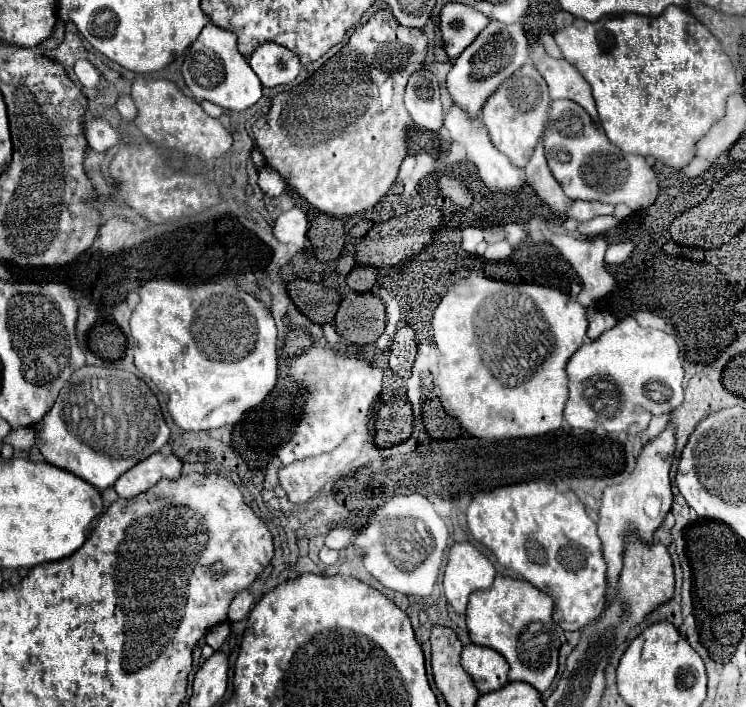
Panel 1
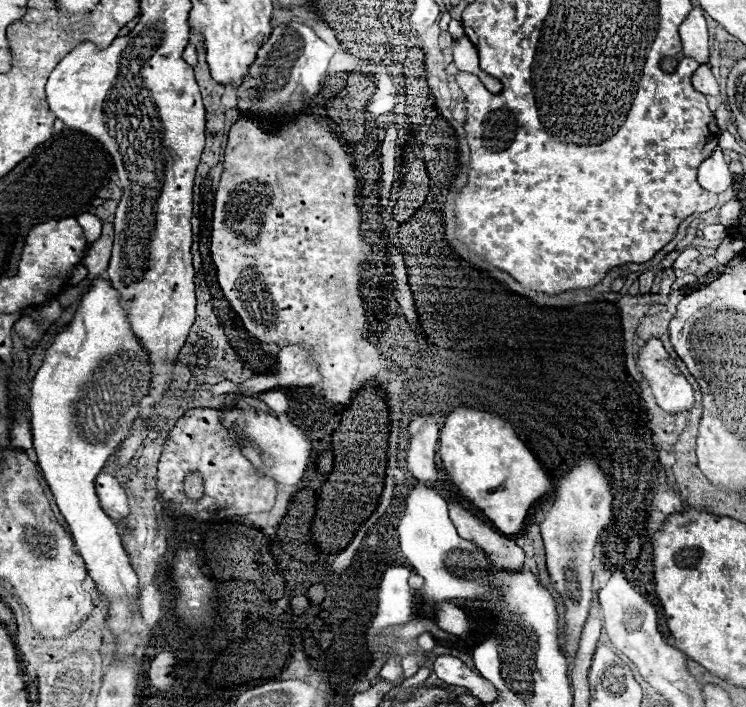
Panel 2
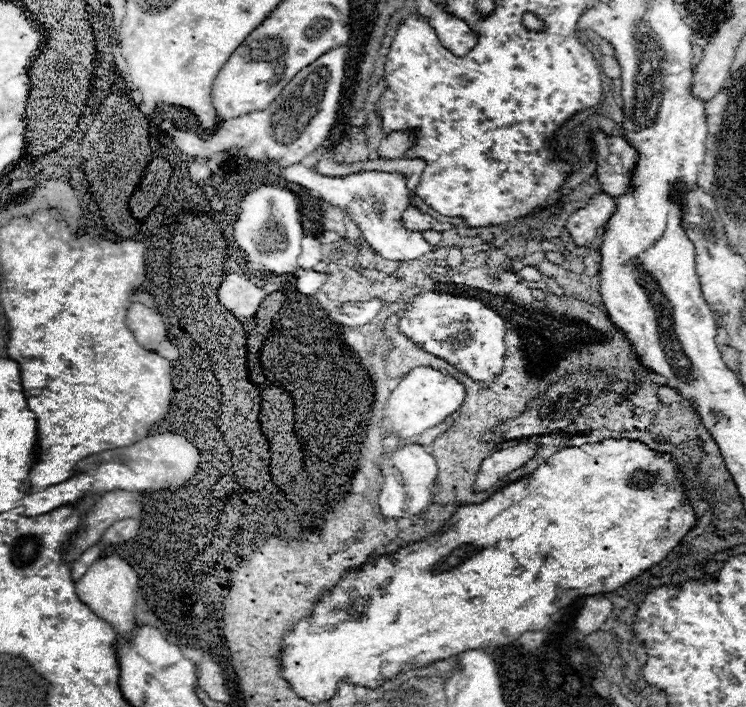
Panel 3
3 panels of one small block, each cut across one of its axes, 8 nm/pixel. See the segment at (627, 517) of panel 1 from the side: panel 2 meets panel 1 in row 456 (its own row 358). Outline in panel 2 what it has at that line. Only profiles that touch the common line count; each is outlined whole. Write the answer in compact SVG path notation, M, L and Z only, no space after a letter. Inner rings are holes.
M650 338L638 352L638 368L652 388L658 406L670 414L692 408L694 390L680 374L658 338Z

